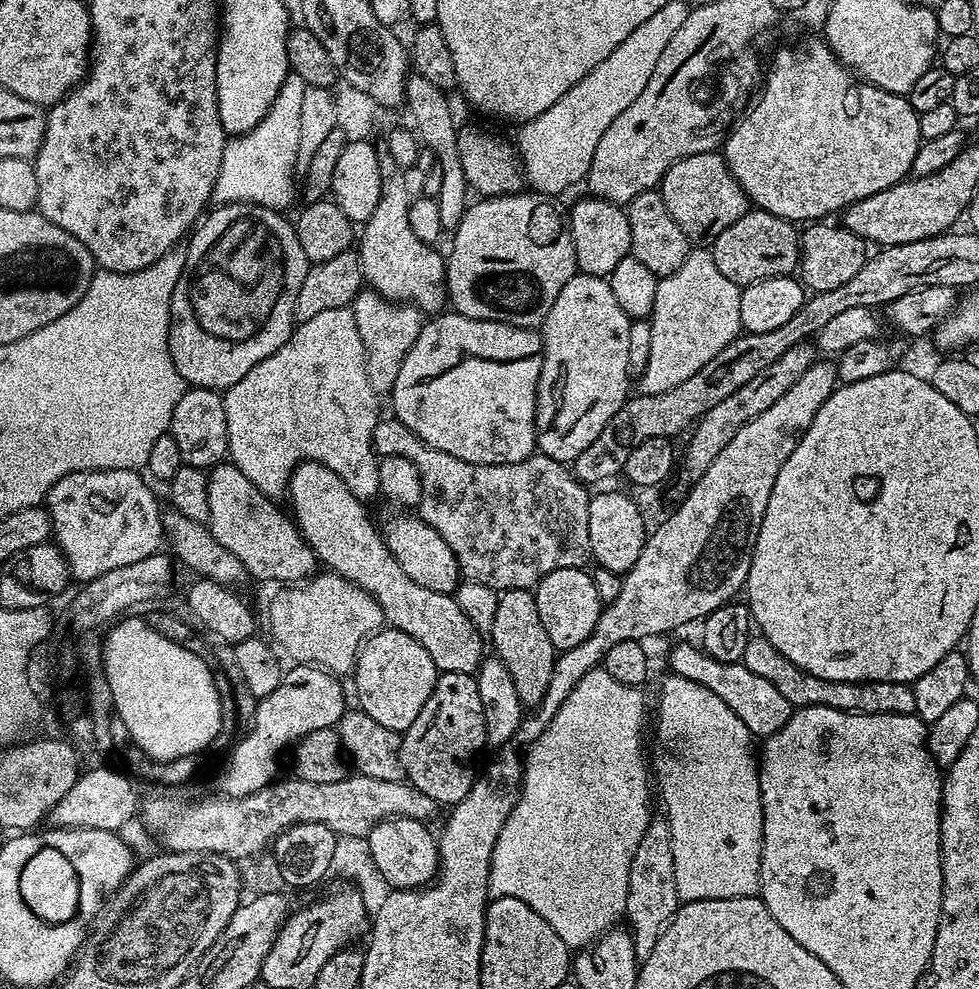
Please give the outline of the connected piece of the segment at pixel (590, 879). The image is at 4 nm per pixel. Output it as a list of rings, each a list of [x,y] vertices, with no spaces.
[[[601,666],[590,670],[574,690],[570,690],[570,698],[562,702],[562,710],[554,714],[550,726],[527,749],[524,756],[524,779],[520,781],[520,797],[514,810],[506,818],[502,830],[498,834],[498,842],[494,842],[494,854],[490,862],[490,878],[488,879],[488,895],[495,898],[518,898],[518,902],[526,902],[534,914],[539,914],[550,922],[554,934],[566,942],[569,950],[583,950],[596,943],[605,932],[609,931],[623,917],[628,893],[628,875],[630,874],[630,858],[634,858],[634,850],[638,850],[638,842],[642,834],[646,834],[646,826],[650,819],[648,813],[648,772],[644,769],[644,756],[640,753],[640,731],[644,728],[644,696],[640,688],[631,688],[622,682],[610,678]]]

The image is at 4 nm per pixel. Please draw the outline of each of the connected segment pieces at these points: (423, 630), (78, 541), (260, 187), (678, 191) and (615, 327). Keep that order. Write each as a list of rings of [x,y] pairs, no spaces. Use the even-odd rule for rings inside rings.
[[[306,460],[297,466],[288,481],[287,499],[292,499],[291,515],[305,544],[311,546],[317,561],[343,580],[366,590],[382,606],[385,621],[400,632],[410,634],[434,658],[437,673],[473,674],[486,652],[482,633],[462,614],[455,595],[438,594],[418,586],[404,573],[388,548],[388,541],[368,517],[365,501],[359,500],[326,466]]]
[[[128,466],[71,472],[58,478],[48,491],[46,507],[52,519],[52,540],[63,553],[73,581],[97,580],[110,570],[142,562],[142,558],[161,551],[162,504],[152,493],[153,485],[136,472]]]
[[[290,74],[282,82],[282,90],[278,90],[278,98],[274,98],[274,102],[270,106],[270,110],[266,114],[266,118],[262,118],[262,122],[258,122],[258,126],[254,126],[254,130],[250,130],[241,136],[233,136],[225,143],[222,150],[222,166],[218,170],[218,182],[214,182],[214,190],[212,191],[212,200],[217,205],[221,204],[257,204],[263,208],[274,208],[277,210],[288,210],[295,198],[296,192],[298,196],[298,184],[292,181],[292,176],[296,172],[296,159],[298,158],[298,138],[301,137],[300,120],[301,120],[301,101],[308,84],[301,76]]]
[[[719,151],[694,154],[674,162],[674,166],[666,170],[658,191],[666,202],[666,210],[670,210],[670,218],[682,226],[682,234],[686,234],[689,242],[696,246],[711,245],[712,240],[722,234],[722,230],[734,226],[734,222],[738,222],[738,218],[750,210],[747,194]]]
[[[585,272],[572,276],[566,286],[554,298],[550,314],[546,314],[542,325],[544,357],[536,391],[536,446],[539,455],[549,456],[561,462],[574,462],[602,430],[606,422],[618,414],[630,395],[628,380],[630,373],[630,326],[626,310],[618,306],[614,290],[610,290],[603,276],[591,276]]]

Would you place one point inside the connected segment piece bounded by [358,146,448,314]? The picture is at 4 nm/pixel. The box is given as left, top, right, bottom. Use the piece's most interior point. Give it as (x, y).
(395, 263)

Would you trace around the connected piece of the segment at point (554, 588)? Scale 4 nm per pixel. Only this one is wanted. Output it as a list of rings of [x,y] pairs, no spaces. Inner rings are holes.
[[[584,568],[554,570],[540,580],[534,591],[538,602],[538,618],[542,618],[542,626],[546,626],[546,634],[550,634],[550,642],[554,642],[557,650],[565,652],[590,638],[594,626],[598,626],[602,611],[591,571]]]

